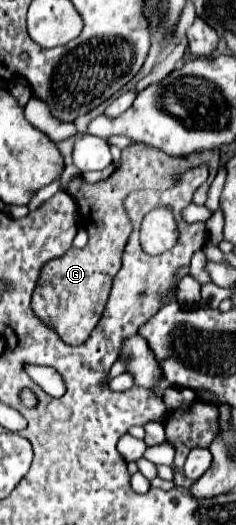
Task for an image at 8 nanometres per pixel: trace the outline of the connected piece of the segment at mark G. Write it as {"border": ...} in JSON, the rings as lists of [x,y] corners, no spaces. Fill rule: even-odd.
{"border":[[[133,145],[123,149],[121,163],[121,169],[105,181],[89,185],[83,179],[75,179],[71,183],[69,191],[77,201],[79,223],[87,229],[89,243],[83,249],[71,247],[65,255],[47,261],[41,267],[41,275],[33,291],[31,305],[37,317],[49,323],[69,345],[81,345],[83,341],[87,341],[103,315],[111,291],[111,281],[121,267],[121,255],[131,235],[129,215],[125,215],[123,207],[127,195],[135,189],[169,189],[185,171],[197,167],[199,163],[205,163],[209,169],[209,177],[193,193],[193,203],[203,205],[207,199],[207,189],[213,183],[219,169],[219,151],[201,151],[199,155],[191,155],[187,159],[171,159],[159,149],[147,145]]]}

